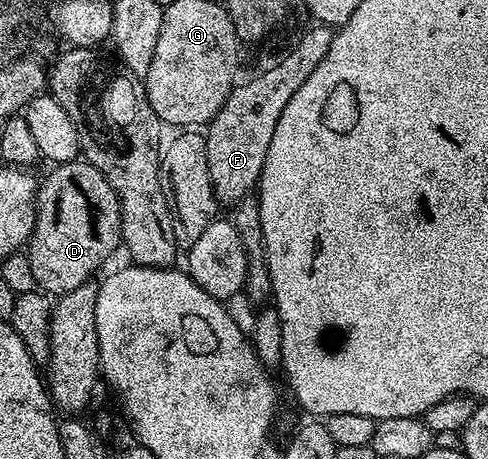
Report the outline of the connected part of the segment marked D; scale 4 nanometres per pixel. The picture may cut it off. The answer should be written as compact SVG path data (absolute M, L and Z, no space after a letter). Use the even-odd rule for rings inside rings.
M85 161L60 163L54 172L39 182L34 201L34 231L30 235L28 254L32 261L32 273L36 277L37 290L61 297L72 289L80 289L91 282L94 270L119 246L121 233L121 204L105 174Z

